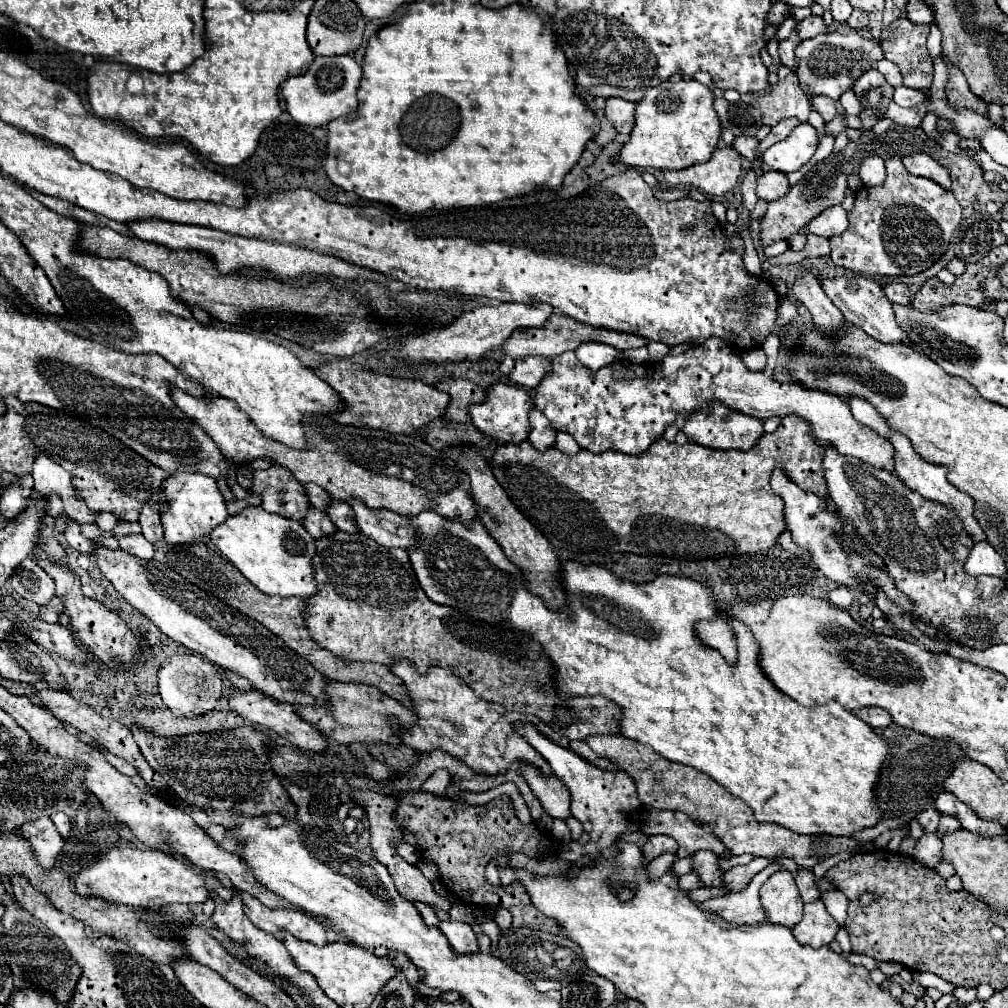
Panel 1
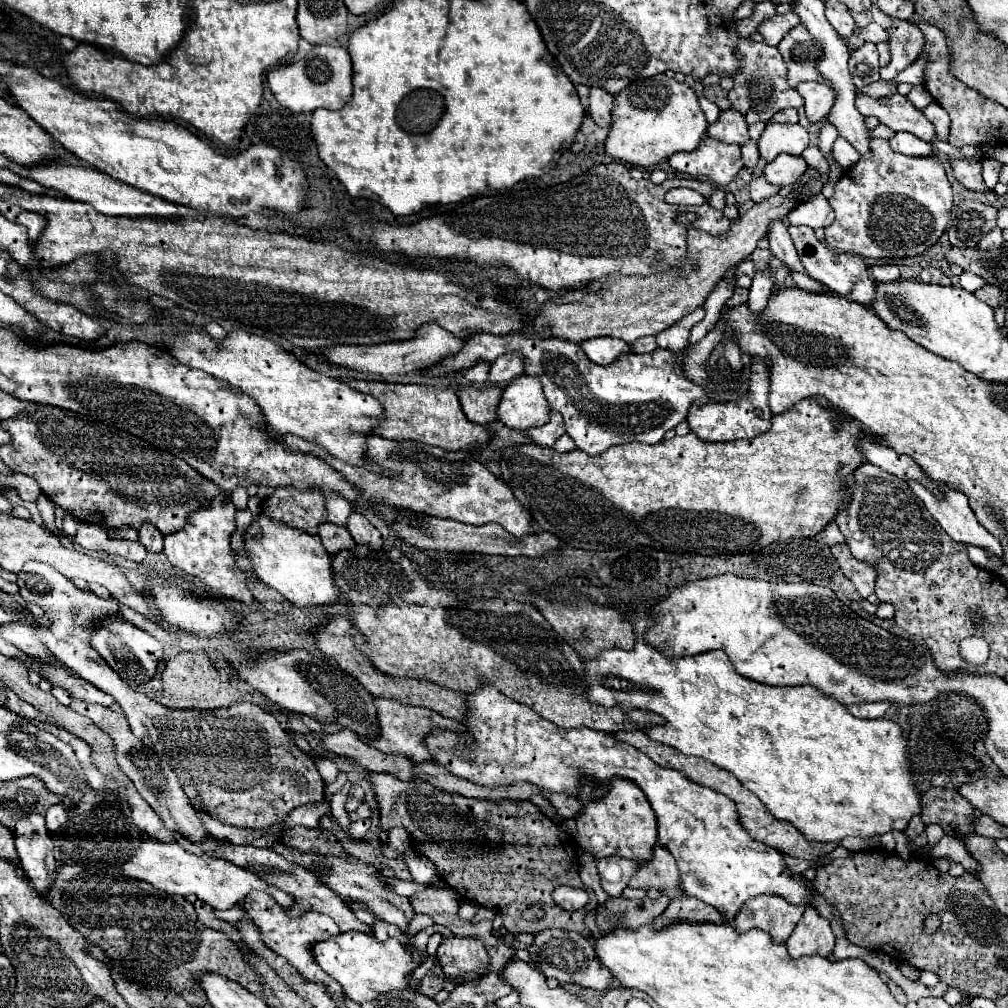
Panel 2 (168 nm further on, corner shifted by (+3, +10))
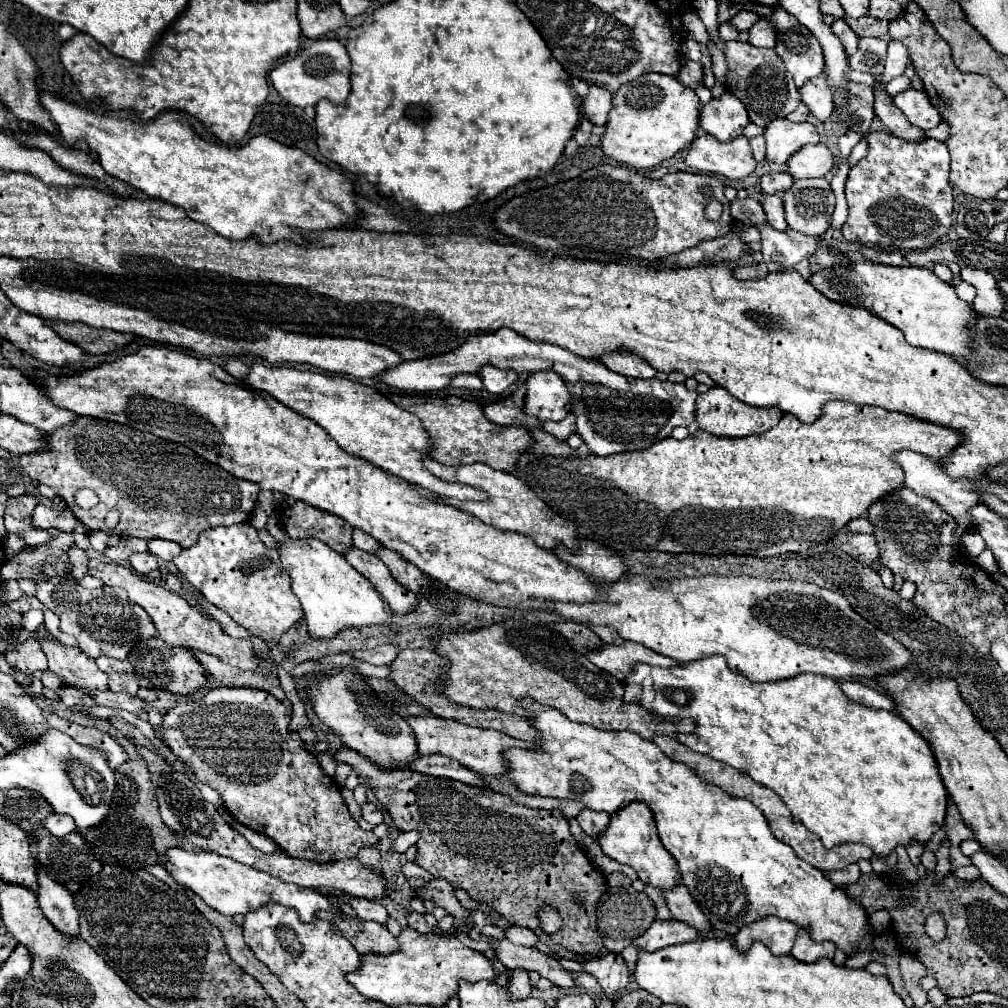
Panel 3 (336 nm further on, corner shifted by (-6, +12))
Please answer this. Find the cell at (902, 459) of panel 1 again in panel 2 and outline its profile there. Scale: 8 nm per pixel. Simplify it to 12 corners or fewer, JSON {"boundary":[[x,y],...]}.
{"boundary":[[917,481],[913,493],[949,537],[1003,559],[1001,543],[975,519],[967,497],[945,487],[937,499]]}

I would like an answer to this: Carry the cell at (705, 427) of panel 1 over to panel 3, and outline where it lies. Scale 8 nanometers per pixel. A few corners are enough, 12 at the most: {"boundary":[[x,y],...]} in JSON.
{"boundary":[[724,387],[696,399],[696,421],[718,437],[766,433],[778,407],[740,403]]}

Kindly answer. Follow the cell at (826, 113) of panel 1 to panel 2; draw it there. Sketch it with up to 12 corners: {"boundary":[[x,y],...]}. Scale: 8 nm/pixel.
{"boundary":[[803,83],[807,119],[823,121],[833,105],[833,91],[823,83]]}

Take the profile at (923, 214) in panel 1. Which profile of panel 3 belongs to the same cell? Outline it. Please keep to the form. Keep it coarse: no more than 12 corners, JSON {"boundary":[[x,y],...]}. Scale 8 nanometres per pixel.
{"boundary":[[870,131],[848,241],[928,249],[952,225],[944,143]]}

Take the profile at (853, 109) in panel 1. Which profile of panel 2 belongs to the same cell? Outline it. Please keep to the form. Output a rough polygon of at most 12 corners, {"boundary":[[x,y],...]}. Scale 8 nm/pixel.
{"boundary":[[899,93],[857,95],[863,117],[909,131],[927,143],[935,127]]}

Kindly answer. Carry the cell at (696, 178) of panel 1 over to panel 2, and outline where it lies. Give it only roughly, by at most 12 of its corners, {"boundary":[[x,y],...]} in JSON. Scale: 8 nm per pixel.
{"boundary":[[705,135],[669,165],[727,185],[743,169],[741,147]]}

